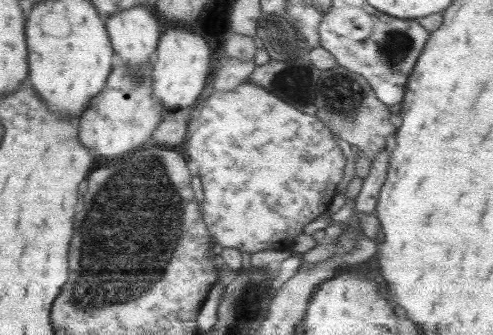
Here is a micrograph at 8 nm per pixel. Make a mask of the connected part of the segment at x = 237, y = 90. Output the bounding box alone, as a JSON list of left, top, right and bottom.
[184,80,346,253]

